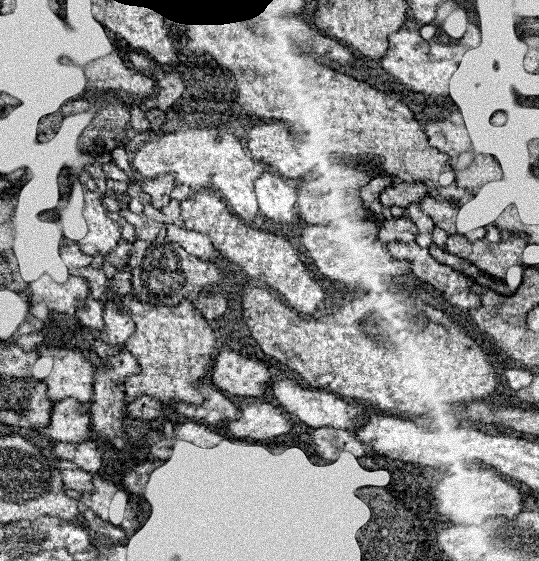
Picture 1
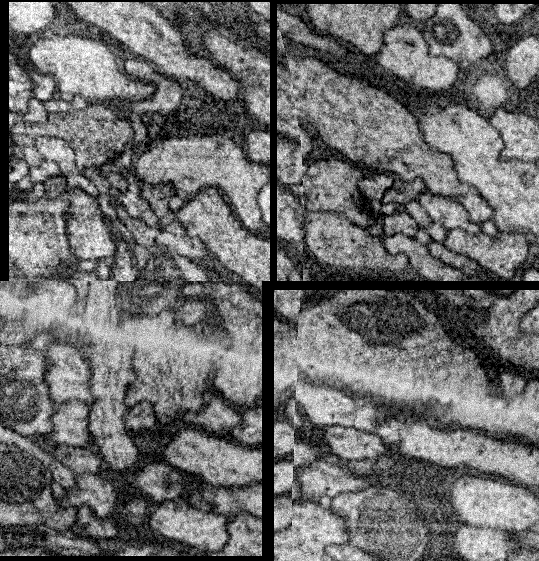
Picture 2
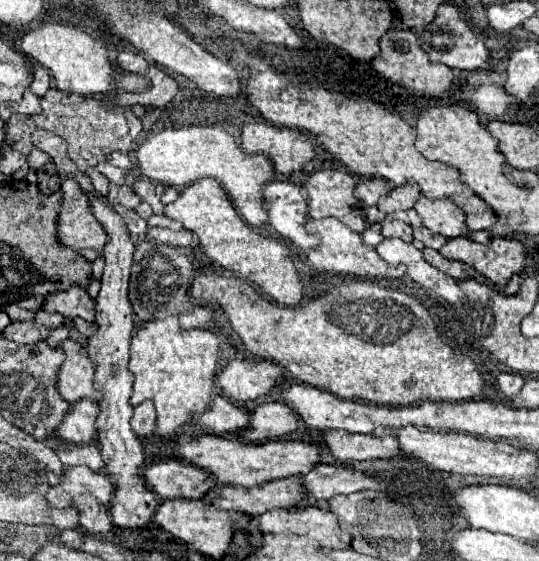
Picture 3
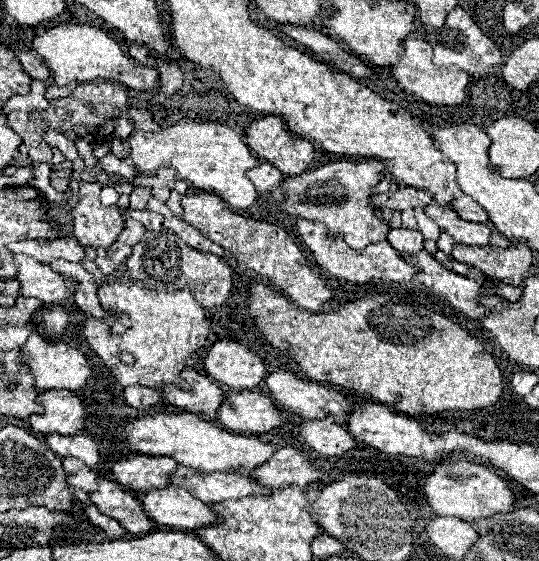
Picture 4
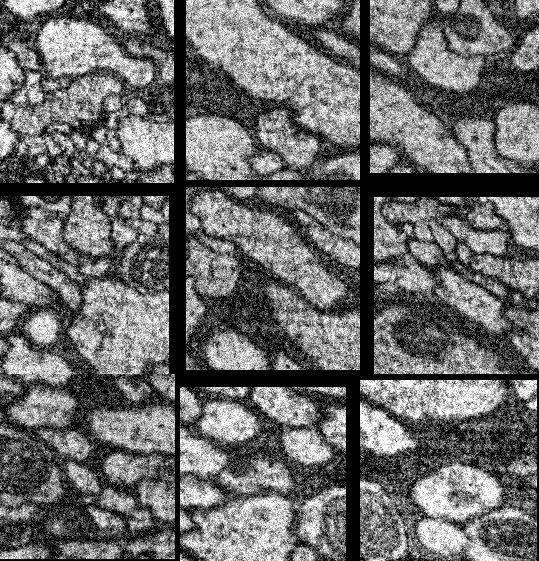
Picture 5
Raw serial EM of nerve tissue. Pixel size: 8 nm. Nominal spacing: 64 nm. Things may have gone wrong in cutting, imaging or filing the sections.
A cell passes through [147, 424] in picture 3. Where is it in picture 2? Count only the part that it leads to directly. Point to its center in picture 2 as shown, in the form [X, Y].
[143, 417]

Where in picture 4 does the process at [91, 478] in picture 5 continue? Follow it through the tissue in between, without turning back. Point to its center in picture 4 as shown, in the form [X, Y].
[85, 478]

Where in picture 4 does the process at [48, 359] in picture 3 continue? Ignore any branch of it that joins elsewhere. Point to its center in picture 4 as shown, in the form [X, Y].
[3, 386]

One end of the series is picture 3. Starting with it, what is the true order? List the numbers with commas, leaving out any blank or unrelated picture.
3, 2, 1, 4, 5

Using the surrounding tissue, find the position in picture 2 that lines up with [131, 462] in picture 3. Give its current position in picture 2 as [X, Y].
[129, 468]

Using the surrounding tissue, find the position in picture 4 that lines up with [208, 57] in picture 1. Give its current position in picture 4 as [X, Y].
[206, 52]

